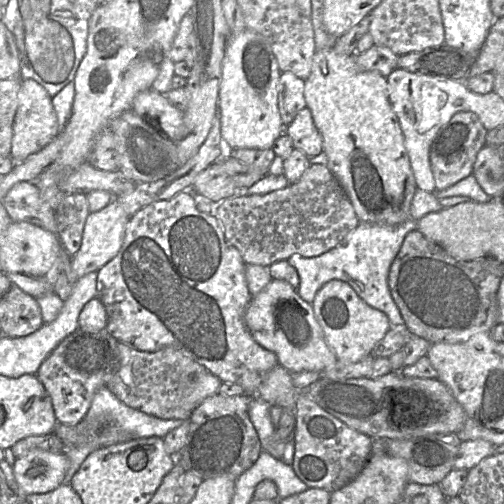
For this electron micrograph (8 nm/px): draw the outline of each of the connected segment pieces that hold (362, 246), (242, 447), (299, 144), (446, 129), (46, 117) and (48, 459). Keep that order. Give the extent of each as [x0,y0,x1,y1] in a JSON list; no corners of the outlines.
[[288,218,417,326],[179,392,263,480],[286,108,323,157],[430,111,487,190],[11,80,59,163],[13,449,70,495]]

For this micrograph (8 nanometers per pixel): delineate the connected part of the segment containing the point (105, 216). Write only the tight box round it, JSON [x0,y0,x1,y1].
[71,198,130,279]

